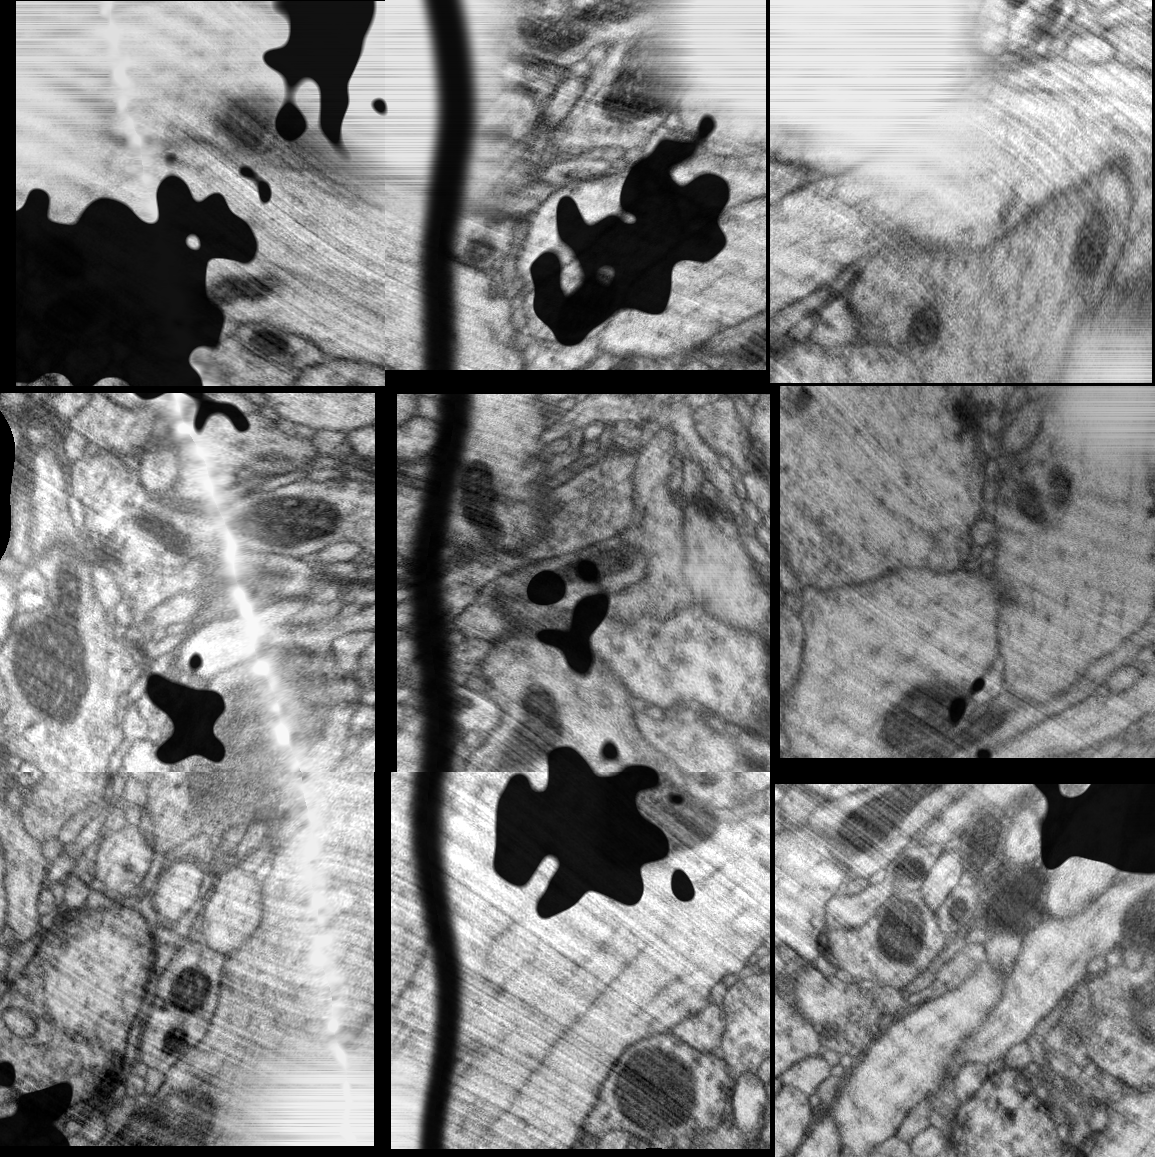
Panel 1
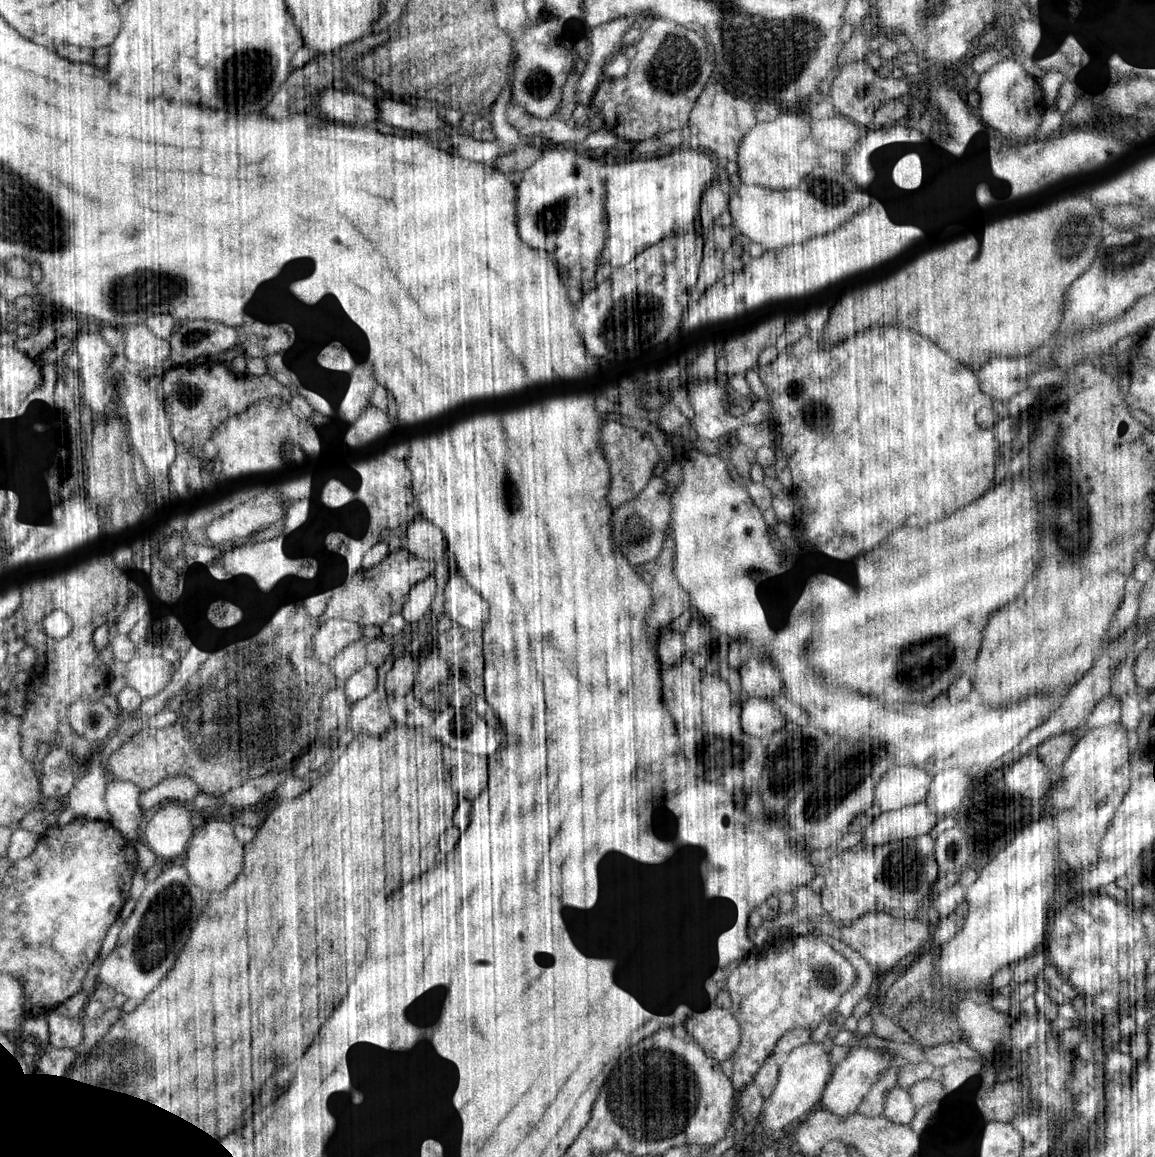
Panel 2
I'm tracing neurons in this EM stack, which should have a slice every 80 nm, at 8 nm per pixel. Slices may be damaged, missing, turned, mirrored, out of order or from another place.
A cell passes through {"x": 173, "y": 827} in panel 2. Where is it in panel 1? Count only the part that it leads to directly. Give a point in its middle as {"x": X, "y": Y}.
{"x": 178, "y": 888}

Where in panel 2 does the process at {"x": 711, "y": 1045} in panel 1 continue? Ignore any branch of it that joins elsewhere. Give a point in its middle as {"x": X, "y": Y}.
{"x": 718, "y": 1031}

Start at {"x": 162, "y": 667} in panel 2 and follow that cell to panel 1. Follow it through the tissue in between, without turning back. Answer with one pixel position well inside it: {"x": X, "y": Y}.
{"x": 144, "y": 764}

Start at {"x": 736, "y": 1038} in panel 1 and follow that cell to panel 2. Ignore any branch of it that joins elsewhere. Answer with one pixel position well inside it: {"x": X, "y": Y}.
{"x": 796, "y": 982}

